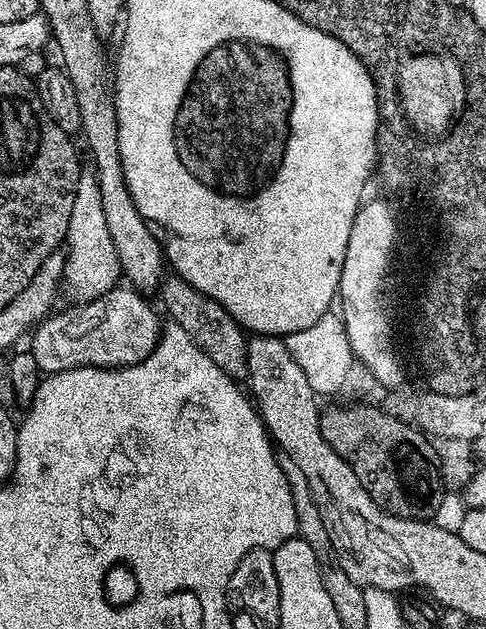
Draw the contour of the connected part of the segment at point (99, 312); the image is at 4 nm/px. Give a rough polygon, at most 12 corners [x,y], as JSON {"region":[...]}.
{"region":[[118,287],[84,302],[70,325],[31,333],[38,370],[120,367],[151,356],[163,325]]}

